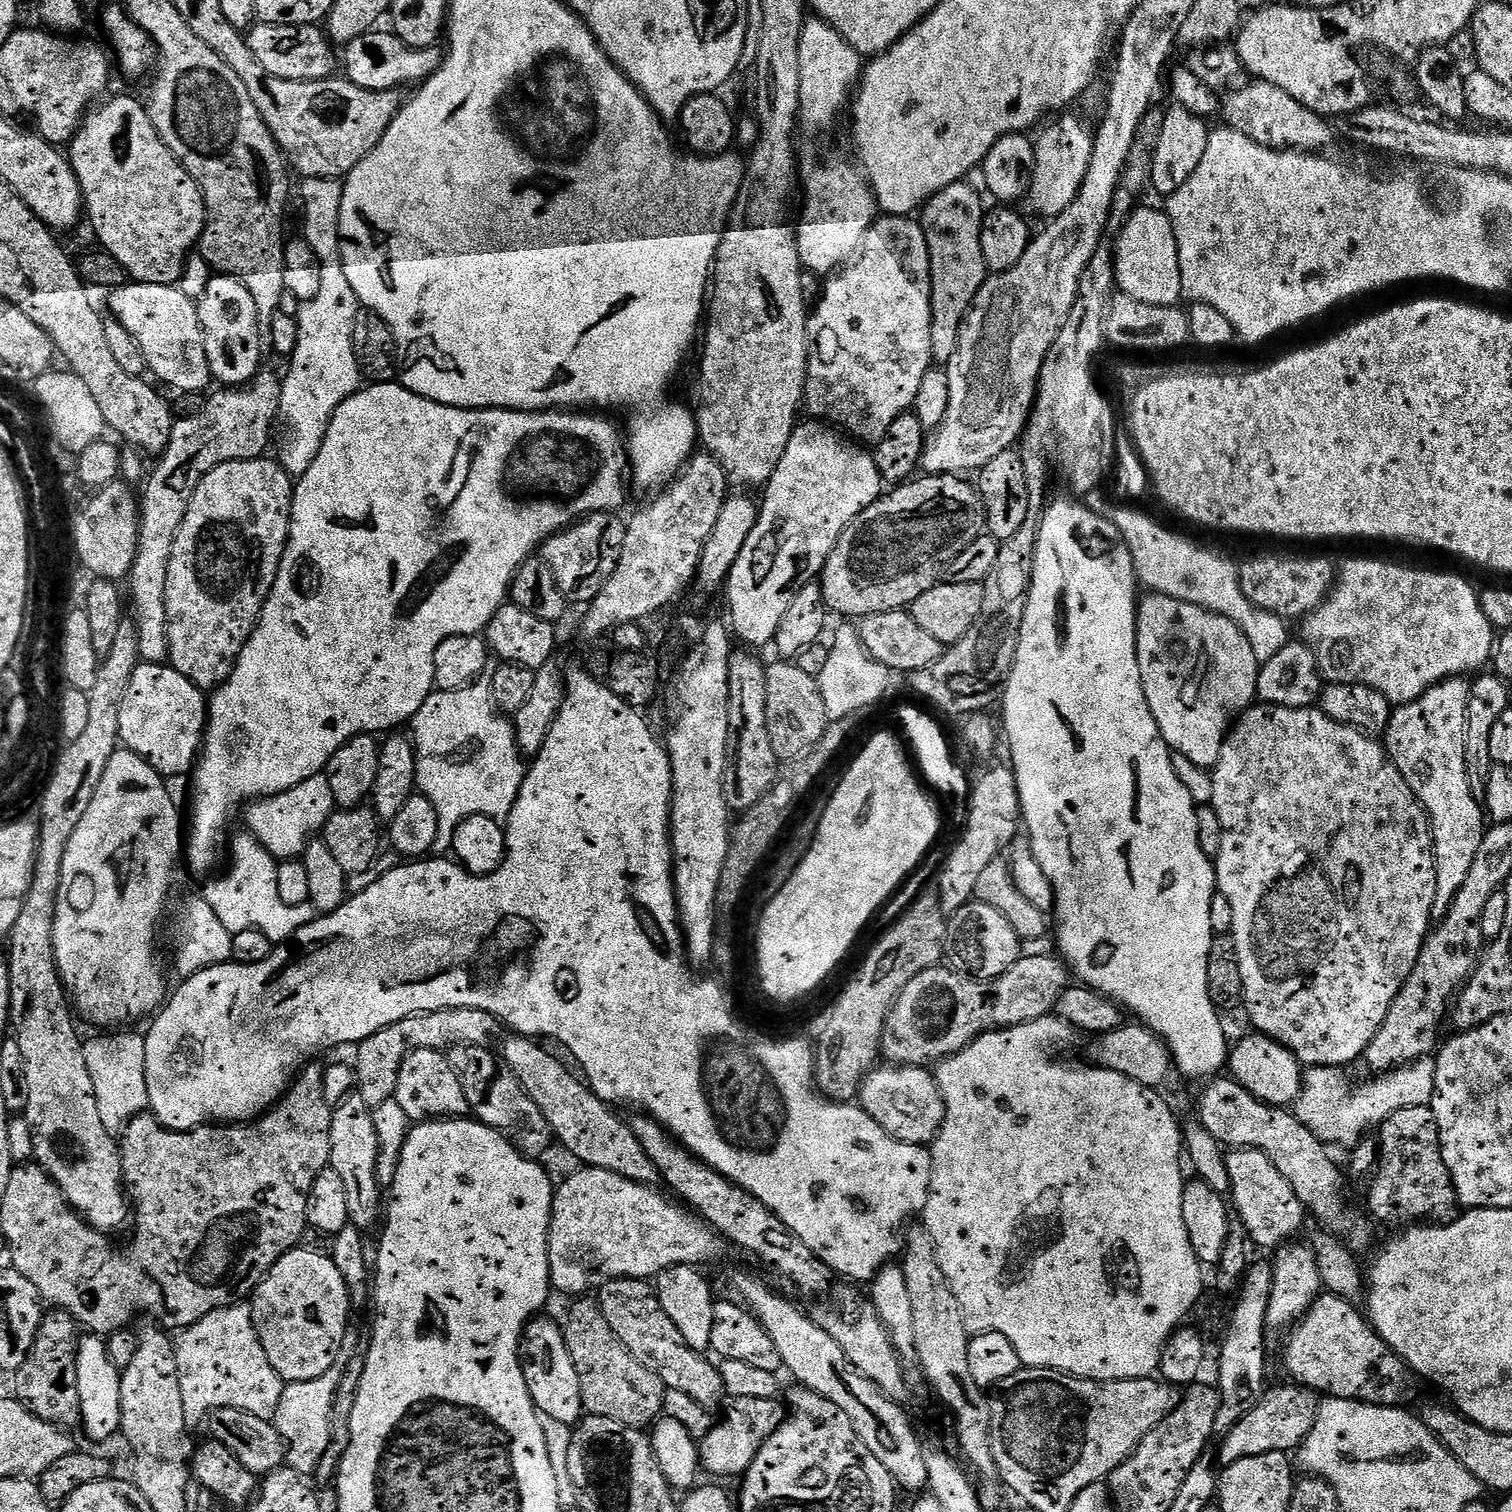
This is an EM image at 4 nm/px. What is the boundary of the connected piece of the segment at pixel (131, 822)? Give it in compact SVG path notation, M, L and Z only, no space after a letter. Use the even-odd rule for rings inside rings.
M118 750L106 766L98 790L94 790L90 810L86 810L66 846L60 879L62 895L56 903L54 920L54 954L56 965L66 974L75 1007L96 1024L124 1026L127 1020L151 1017L170 992L156 939L172 892L176 863L182 860L182 832L180 836L180 812L164 784L165 777L149 760L137 752Z

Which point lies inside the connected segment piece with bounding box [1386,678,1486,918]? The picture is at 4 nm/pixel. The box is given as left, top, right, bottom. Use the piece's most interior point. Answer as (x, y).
(1428, 739)

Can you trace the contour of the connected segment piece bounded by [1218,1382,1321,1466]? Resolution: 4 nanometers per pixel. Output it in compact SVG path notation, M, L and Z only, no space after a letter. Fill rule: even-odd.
M1287 1382L1281 1388L1269 1387L1252 1410L1241 1418L1233 1428L1222 1436L1218 1460L1227 1466L1242 1458L1254 1458L1254 1454L1285 1454L1299 1449L1305 1438L1314 1430L1314 1422L1318 1418L1321 1397L1311 1388L1303 1387L1295 1382Z

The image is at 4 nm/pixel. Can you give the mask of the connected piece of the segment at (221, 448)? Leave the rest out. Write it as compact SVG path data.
M261 371L259 377L243 386L228 386L224 392L213 391L207 397L205 409L194 417L177 419L172 428L172 438L168 447L159 457L160 465L152 472L152 478L148 482L142 502L142 520L145 525L152 528L169 528L175 530L182 526L182 522L188 518L189 512L196 498L198 486L220 464L234 462L235 460L258 460L265 455L264 452L272 444L272 427L276 424L276 416L281 415L280 390L282 384L279 379Z

